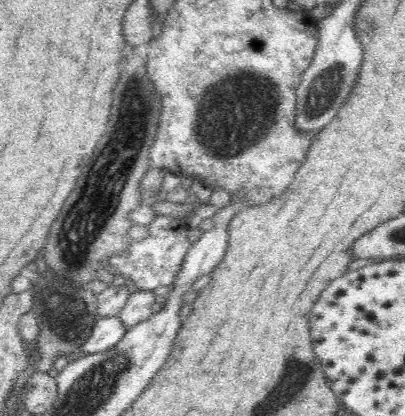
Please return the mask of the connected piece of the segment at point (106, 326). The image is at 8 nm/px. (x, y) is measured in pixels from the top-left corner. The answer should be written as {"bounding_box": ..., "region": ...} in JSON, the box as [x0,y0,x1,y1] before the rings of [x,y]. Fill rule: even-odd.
{"bounding_box":[81,315,127,355],"region":[[[118,315],[99,317],[90,333],[90,338],[82,346],[81,355],[96,354],[113,348],[124,338],[127,330]]]}

